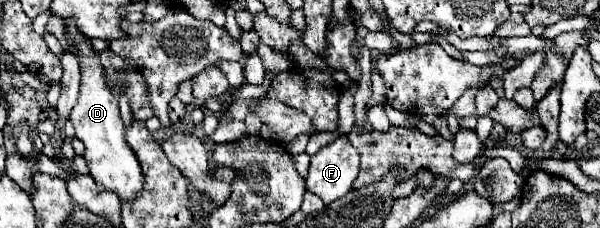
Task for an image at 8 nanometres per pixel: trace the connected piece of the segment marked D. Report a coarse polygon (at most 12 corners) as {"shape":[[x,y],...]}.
{"shape":[[66,20],[80,58],[70,112],[90,176],[132,202],[144,172],[124,138],[98,54]]}

